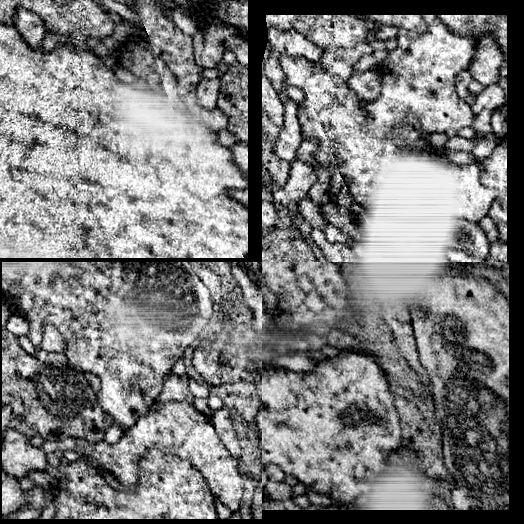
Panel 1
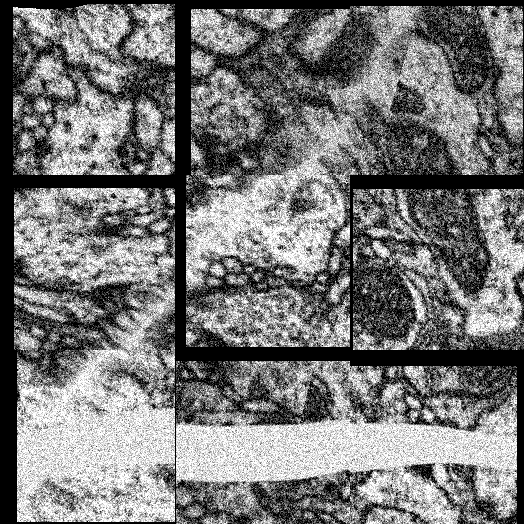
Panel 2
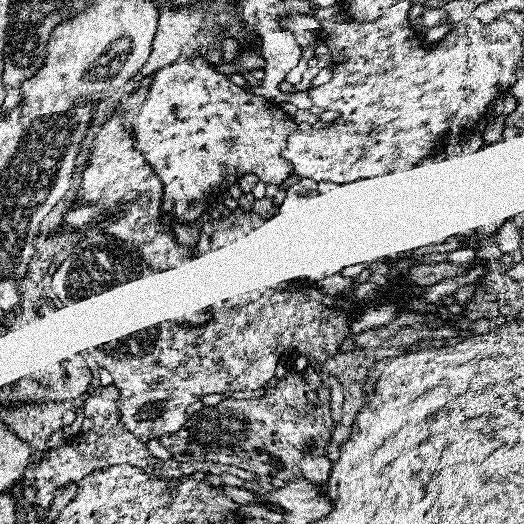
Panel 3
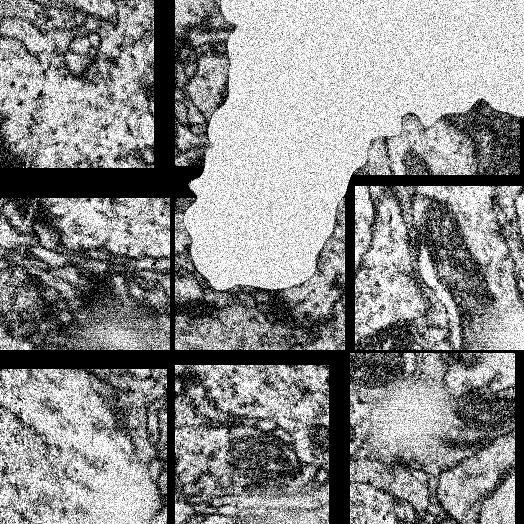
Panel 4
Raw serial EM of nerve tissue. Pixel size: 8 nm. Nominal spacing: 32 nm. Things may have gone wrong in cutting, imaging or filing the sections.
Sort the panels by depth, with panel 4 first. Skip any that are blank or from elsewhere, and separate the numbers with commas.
4, 3, 2, 1

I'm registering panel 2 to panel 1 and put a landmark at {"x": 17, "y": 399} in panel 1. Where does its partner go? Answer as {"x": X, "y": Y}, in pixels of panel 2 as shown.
{"x": 235, "y": 505}

